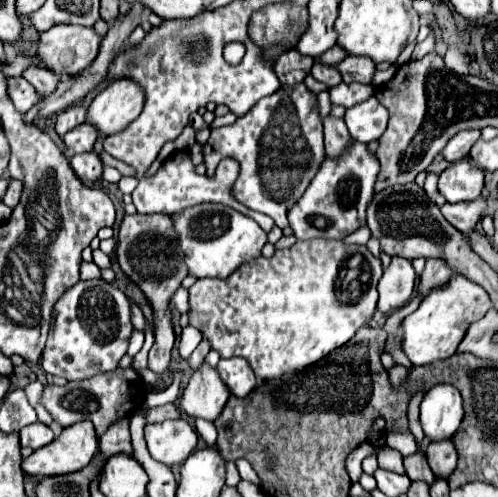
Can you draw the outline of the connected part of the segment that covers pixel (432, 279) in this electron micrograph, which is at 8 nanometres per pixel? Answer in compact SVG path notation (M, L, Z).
M428 258L426 270L424 270L422 278L420 278L420 288L426 292L426 290L430 290L434 286L450 282L452 276L456 276L456 272L448 266L448 262L444 258Z

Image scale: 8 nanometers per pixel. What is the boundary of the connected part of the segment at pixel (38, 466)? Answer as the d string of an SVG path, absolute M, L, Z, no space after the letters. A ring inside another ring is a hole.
M90 420L78 422L74 426L68 426L62 430L62 434L58 438L54 438L50 444L34 450L28 458L22 460L22 470L30 476L56 476L56 474L70 474L70 472L78 472L80 468L84 468L92 456L98 452L98 436L96 430L92 426Z

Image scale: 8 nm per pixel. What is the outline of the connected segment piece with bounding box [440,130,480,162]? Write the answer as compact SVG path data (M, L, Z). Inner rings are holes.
M464 130L460 134L456 134L454 138L450 138L450 142L446 144L446 148L440 152L440 156L446 162L458 162L464 156L468 156L470 146L480 138L480 130Z

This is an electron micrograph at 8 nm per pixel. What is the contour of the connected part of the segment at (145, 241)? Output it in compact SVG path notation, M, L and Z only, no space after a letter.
M126 214L120 232L118 232L118 248L116 258L124 274L136 282L142 292L148 296L154 308L154 336L156 342L150 348L148 368L156 374L164 374L170 364L170 350L174 346L174 330L170 322L168 302L174 292L180 288L180 282L186 278L188 270L184 266L180 248L176 244L176 232L172 230L172 218L166 214Z

